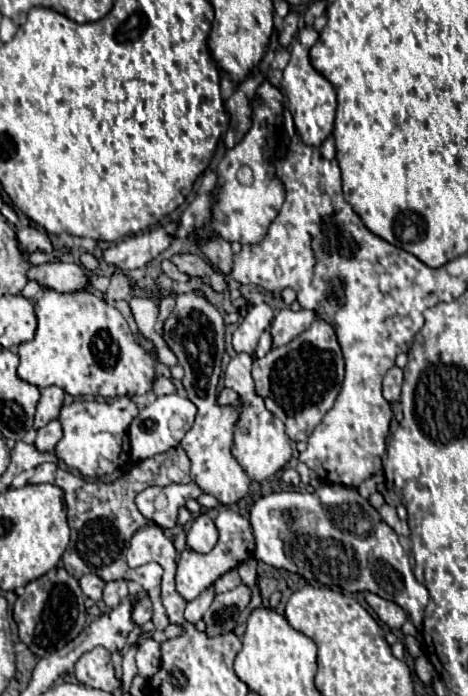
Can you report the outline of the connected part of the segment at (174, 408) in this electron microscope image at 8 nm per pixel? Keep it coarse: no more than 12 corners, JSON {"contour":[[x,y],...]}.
{"contour":[[177,393],[157,397],[129,429],[131,459],[177,447],[197,409]]}

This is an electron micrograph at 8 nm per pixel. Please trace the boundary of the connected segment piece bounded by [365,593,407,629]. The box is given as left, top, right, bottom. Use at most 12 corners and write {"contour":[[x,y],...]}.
{"contour":[[365,593],[365,601],[391,629],[399,629],[407,613],[393,601]]}

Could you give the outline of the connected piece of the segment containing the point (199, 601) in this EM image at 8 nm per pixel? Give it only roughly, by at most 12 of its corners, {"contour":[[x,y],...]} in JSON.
{"contour":[[213,587],[185,607],[185,621],[201,621],[209,609]]}

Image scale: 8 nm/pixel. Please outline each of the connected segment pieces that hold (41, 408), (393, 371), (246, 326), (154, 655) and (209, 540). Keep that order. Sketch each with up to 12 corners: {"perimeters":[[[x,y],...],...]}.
{"perimeters":[[[41,389],[35,413],[35,429],[59,417],[65,391]],[[391,367],[383,377],[383,397],[399,401],[403,371]],[[267,303],[255,305],[233,333],[233,349],[253,355],[273,321]],[[159,643],[137,645],[139,675],[149,679],[159,671]],[[201,513],[189,527],[185,547],[209,553],[217,543],[215,523]]]}

